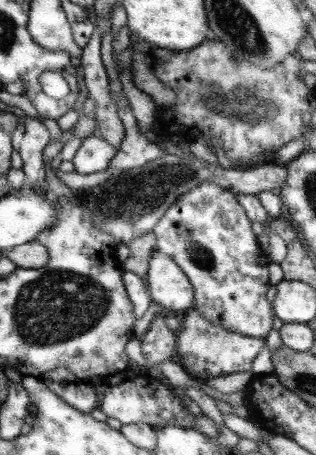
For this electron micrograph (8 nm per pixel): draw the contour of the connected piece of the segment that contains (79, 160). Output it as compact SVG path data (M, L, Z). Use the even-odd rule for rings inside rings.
M89 136L79 143L71 160L77 174L91 174L105 170L116 151L111 143L99 136Z

